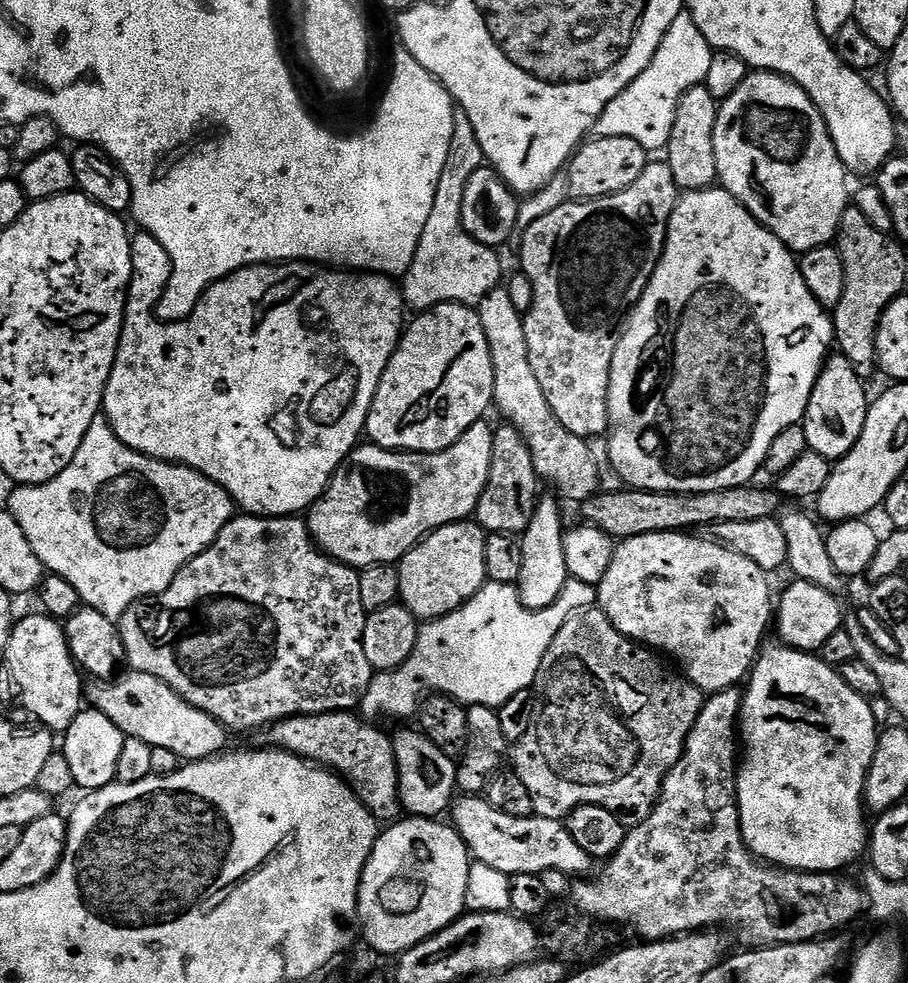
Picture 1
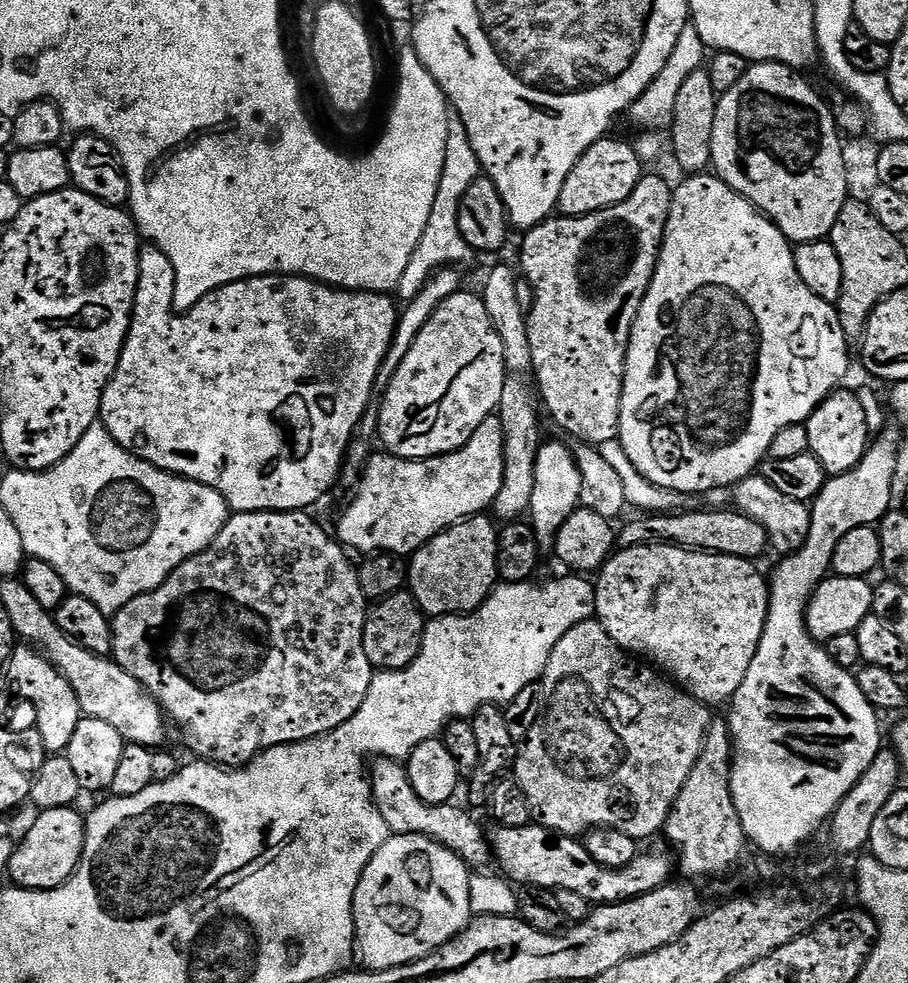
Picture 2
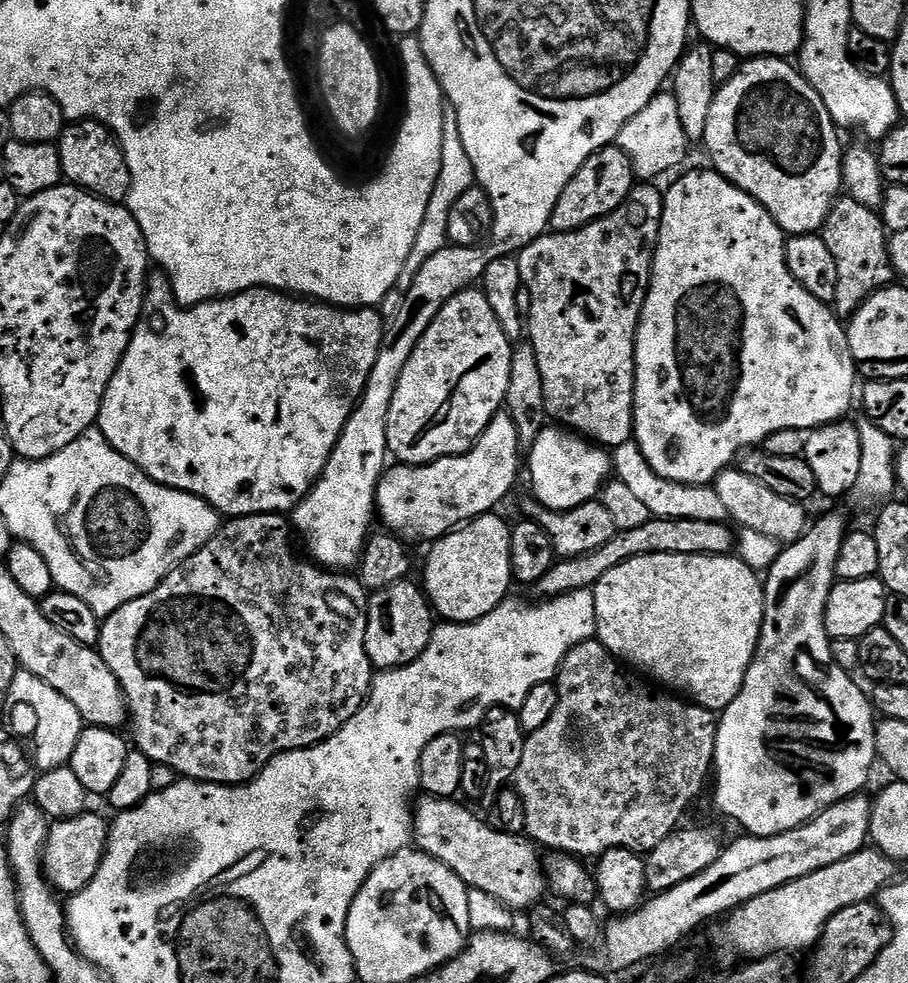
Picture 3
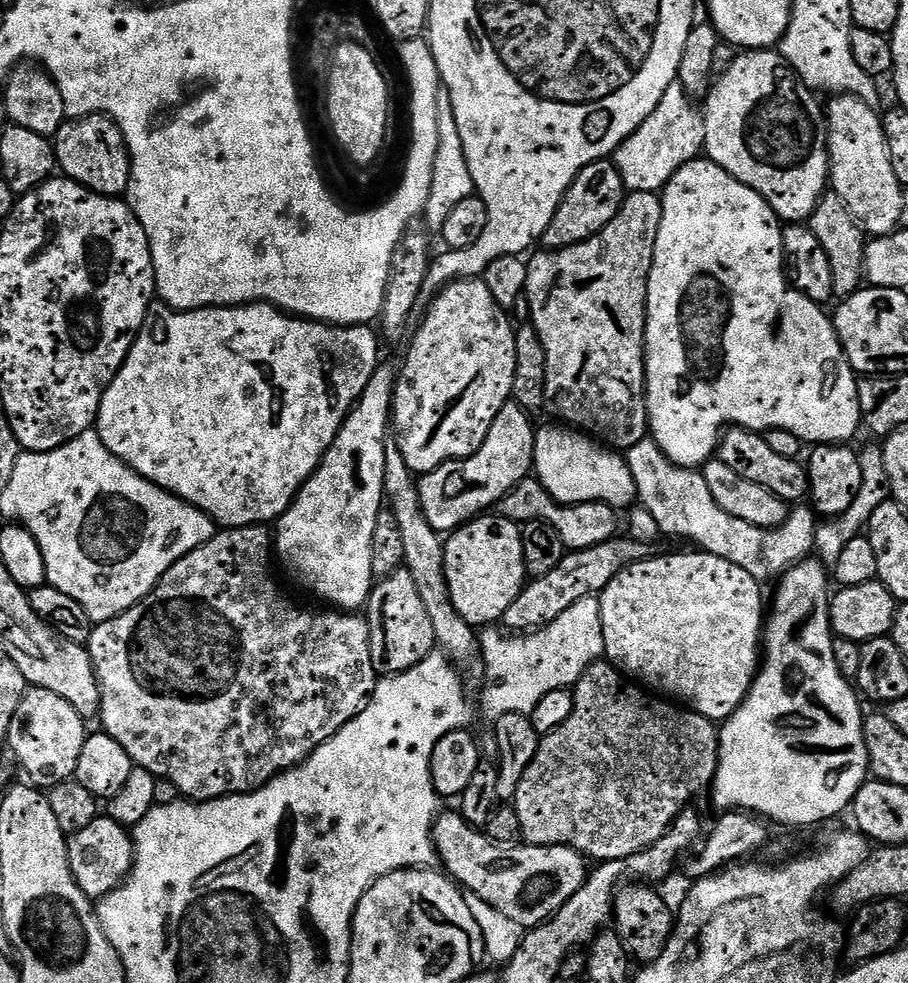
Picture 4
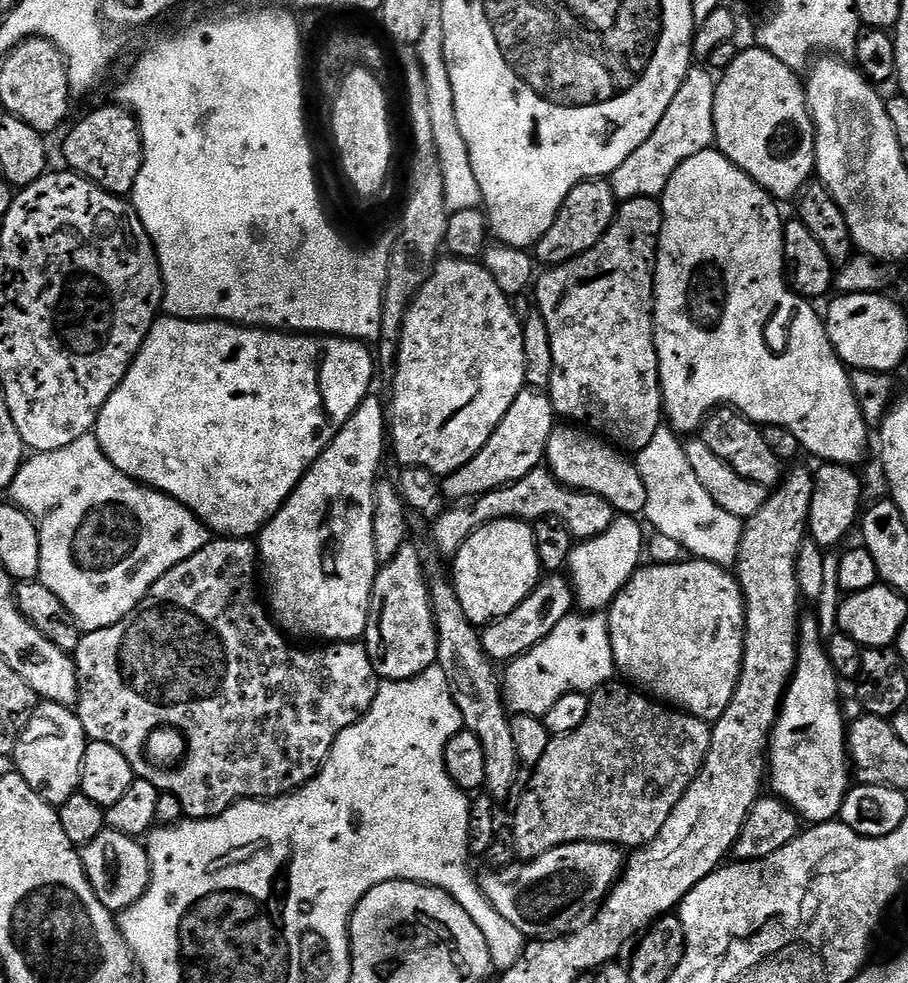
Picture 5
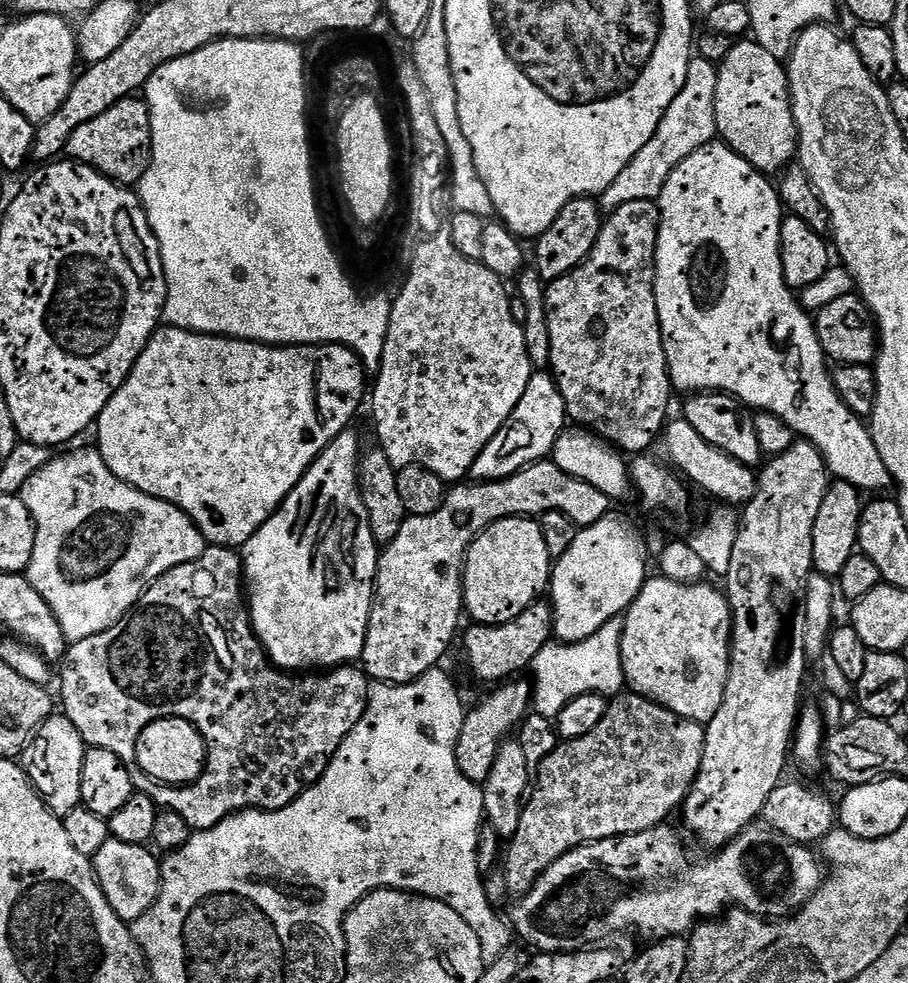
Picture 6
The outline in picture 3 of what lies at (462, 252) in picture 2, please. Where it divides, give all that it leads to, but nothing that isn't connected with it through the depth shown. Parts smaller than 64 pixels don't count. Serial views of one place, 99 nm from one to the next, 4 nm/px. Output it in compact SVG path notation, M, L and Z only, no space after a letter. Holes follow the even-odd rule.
M445 103L442 110L442 170L438 170L438 182L434 182L434 194L430 194L430 206L426 206L426 218L422 218L422 227L418 229L418 238L414 238L414 250L410 250L410 258L398 278L396 288L401 293L410 290L410 282L414 282L414 274L422 270L426 258L434 258L434 254L445 251L449 247L448 227L450 226L450 210L466 190L476 184L476 171L470 162L470 154L466 154L466 145L462 142L462 134L458 130L458 114L454 106Z

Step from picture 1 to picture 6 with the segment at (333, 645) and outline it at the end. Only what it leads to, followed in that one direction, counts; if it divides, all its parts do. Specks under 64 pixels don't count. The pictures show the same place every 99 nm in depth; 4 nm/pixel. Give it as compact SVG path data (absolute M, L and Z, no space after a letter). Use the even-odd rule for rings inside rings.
M208 546L205 547L203 554L199 556L194 562L186 562L182 566L178 566L174 570L170 570L165 576L159 576L154 583L151 584L148 589L144 591L143 596L141 596L139 602L133 606L126 616L123 616L114 626L110 626L106 630L102 630L102 634L94 634L90 638L82 638L81 640L75 641L69 647L68 651L64 653L64 658L62 661L62 667L64 669L59 669L58 672L58 684L60 680L60 696L64 699L64 708L62 708L63 715L68 717L70 722L74 722L74 730L78 730L78 734L82 734L85 745L88 748L101 748L102 750L110 750L110 754L114 754L120 759L121 762L126 766L126 770L130 774L132 779L132 786L135 791L146 794L151 800L157 804L161 809L173 812L174 814L182 814L182 818L186 818L188 825L198 832L205 832L210 830L214 826L218 826L222 821L228 816L234 816L237 812L247 812L249 810L259 810L262 812L273 812L279 808L285 808L290 806L290 802L294 802L302 793L304 793L307 788L312 787L320 776L328 768L329 762L334 758L334 754L338 750L338 746L342 746L342 742L350 734L350 730L354 730L354 726L358 726L358 722L364 717L364 711L368 705L368 693L370 691L370 680L367 675L359 667L356 666L341 666L331 670L321 671L319 674L289 674L277 667L275 667L271 660L268 658L268 653L265 652L262 645L260 645L260 640L256 637L256 631L252 628L252 621L250 619L250 613L246 607L246 588L245 588L245 578L244 578L244 561L242 559L241 553L235 548L221 548L219 546ZM162 718L186 718L191 724L196 725L196 729L202 733L204 736L204 745L206 746L206 762L204 763L204 769L202 774L193 784L163 784L158 782L154 778L150 778L150 774L146 774L146 770L142 770L142 766L138 766L136 761L136 743L138 742L138 734L142 734L142 730L146 730L146 726L150 726L150 722L158 722Z

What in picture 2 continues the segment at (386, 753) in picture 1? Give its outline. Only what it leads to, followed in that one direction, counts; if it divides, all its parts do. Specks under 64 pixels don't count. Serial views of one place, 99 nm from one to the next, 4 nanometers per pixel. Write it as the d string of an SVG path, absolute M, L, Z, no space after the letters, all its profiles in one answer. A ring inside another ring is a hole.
M376 758L370 764L370 779L372 782L372 796L375 798L378 812L386 821L389 833L397 836L418 834L429 836L430 839L446 846L452 852L461 856L469 866L484 864L493 859L494 853L489 837L484 836L480 824L471 816L471 811L463 812L455 808L455 803L427 804L418 798L414 786L408 777L407 767L398 760Z

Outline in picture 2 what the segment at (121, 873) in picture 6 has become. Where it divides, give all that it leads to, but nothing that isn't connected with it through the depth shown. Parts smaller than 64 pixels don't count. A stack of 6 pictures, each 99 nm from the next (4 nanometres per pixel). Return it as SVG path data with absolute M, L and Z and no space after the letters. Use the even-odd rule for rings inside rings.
M75 807L55 808L37 815L37 820L28 828L28 833L13 847L8 863L7 879L15 887L34 892L48 892L51 888L61 888L74 874L84 849L83 815L76 813Z

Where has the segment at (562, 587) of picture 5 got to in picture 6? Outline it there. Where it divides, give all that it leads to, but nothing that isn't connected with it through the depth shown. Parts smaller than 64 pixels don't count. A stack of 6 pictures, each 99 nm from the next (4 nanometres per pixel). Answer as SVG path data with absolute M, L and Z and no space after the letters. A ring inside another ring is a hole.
M547 599L535 600L518 618L505 624L473 623L472 629L464 636L464 660L468 668L488 686L511 681L519 677L523 670L531 669L538 650L545 648L554 636L552 605Z

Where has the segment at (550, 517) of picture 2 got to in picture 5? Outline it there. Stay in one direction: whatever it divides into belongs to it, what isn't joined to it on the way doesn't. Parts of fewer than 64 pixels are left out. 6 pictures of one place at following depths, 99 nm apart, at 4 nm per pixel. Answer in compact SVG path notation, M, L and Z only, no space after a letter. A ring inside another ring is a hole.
M579 426L553 427L548 439L546 464L561 484L606 498L617 513L634 517L643 513L646 506L646 486L642 486L642 478L635 463L623 451L617 450L601 437Z

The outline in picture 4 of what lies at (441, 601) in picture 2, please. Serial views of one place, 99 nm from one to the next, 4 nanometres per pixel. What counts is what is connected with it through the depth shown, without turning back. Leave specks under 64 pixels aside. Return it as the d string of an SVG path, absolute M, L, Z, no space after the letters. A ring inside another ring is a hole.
M481 514L460 525L444 541L446 586L454 598L454 610L473 626L503 621L510 602L524 589L526 573L522 556L521 525L499 514Z

